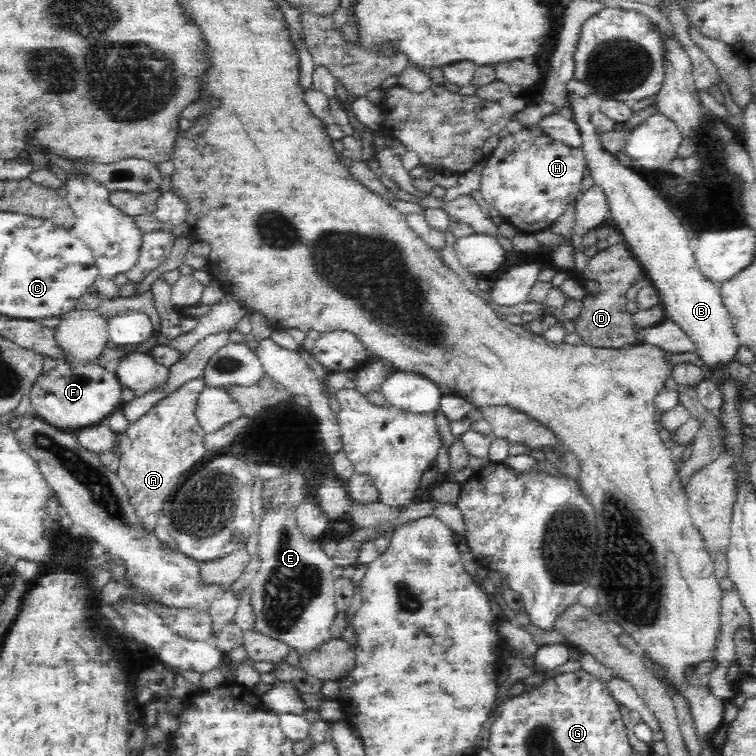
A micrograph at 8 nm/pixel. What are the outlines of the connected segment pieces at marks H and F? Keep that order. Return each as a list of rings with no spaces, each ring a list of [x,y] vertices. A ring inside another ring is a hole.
[[[529,129],[500,138],[497,147],[488,155],[486,168],[482,170],[480,194],[490,207],[500,212],[504,222],[518,228],[520,232],[537,233],[548,229],[564,209],[580,196],[580,184],[587,167],[586,156],[581,148],[572,148],[546,134],[536,134]]]
[[[59,361],[58,364],[46,371],[33,382],[29,394],[31,400],[31,413],[43,422],[66,432],[74,432],[80,428],[94,426],[104,421],[109,415],[116,412],[122,402],[122,383],[116,374],[108,372],[96,362]]]

